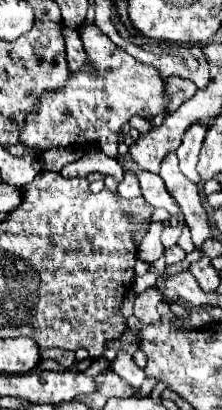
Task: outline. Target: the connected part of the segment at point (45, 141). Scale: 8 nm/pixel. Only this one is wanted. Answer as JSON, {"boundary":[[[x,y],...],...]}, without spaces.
{"boundary":[[[88,24],[80,32],[90,66],[70,72],[64,88],[38,98],[36,112],[26,114],[26,122],[20,130],[20,144],[36,152],[60,146],[96,146],[106,156],[118,158],[118,134],[132,116],[148,118],[166,114],[164,80],[154,66],[142,64],[118,48],[96,24]]]}

